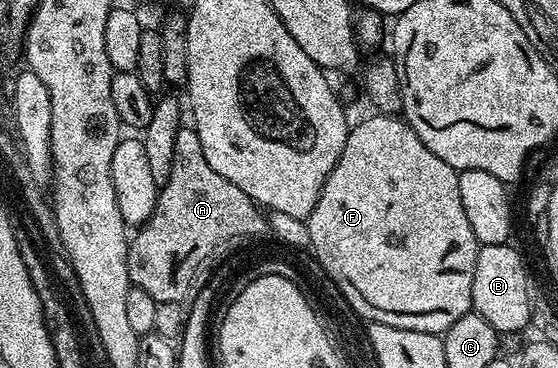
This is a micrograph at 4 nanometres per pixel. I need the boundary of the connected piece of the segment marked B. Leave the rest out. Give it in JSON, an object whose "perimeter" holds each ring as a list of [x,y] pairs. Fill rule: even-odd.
{"perimeter":[[[511,243],[485,244],[477,251],[474,266],[474,286],[472,287],[473,309],[497,334],[520,332],[529,327],[531,321],[531,298],[527,294],[527,282],[530,271],[524,263],[519,247],[512,248]]]}

